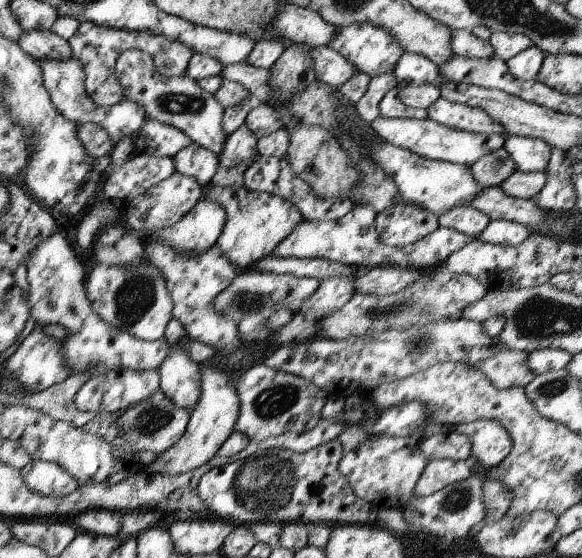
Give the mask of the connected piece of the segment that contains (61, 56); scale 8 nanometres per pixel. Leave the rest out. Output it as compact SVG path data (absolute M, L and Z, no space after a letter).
M22 30L17 44L34 61L69 60L71 58L71 48L67 41L50 30Z

